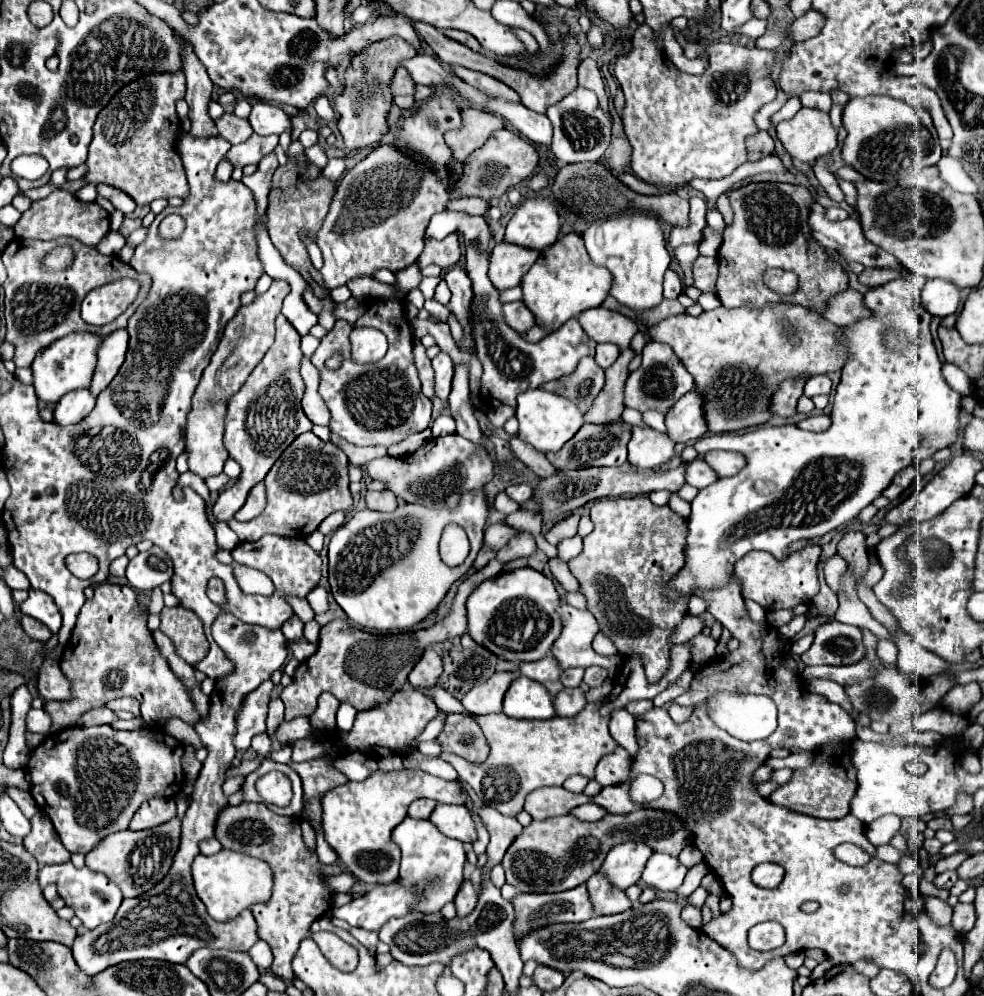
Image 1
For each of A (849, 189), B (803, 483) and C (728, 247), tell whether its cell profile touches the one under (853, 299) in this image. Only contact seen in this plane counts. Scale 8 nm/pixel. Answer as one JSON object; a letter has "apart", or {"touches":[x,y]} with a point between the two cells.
{"A":"apart","B":{"touches":[854,321]},"C":{"touches":[831,297]}}

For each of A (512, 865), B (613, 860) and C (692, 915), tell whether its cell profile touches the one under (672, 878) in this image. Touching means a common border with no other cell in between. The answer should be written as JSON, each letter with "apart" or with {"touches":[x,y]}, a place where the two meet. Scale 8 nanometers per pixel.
{"A":{"touches":[667,853]},"B":{"touches":[644,865]},"C":"apart"}

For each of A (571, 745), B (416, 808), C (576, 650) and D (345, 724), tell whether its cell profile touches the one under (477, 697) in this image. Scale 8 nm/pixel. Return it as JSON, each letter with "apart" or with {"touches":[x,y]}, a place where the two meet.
{"A":{"touches":[488,713]},"B":"apart","C":"apart","D":"apart"}

